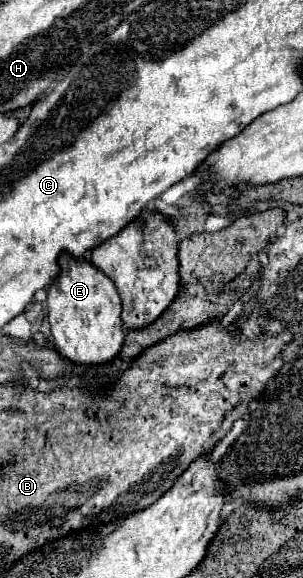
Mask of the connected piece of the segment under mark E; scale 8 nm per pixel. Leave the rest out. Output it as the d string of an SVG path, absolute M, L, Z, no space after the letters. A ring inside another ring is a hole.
M60 257L60 275L48 289L48 321L58 353L76 365L104 365L110 363L122 349L124 327L122 327L122 301L114 283L92 263Z

